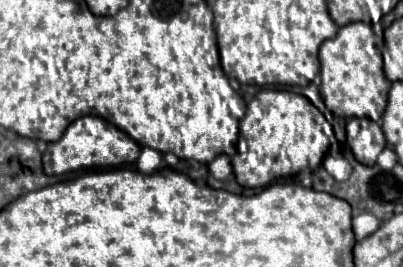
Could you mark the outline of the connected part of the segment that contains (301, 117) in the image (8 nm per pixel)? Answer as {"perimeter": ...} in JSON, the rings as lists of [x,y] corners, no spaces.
{"perimeter":[[[262,89],[248,103],[248,111],[240,119],[240,135],[236,145],[238,151],[232,157],[236,181],[242,187],[258,189],[258,187],[268,187],[280,177],[290,177],[290,175],[298,175],[304,169],[314,169],[322,163],[322,159],[329,151],[329,135],[334,135],[331,124],[304,95],[298,95],[294,91],[282,91],[282,89]]]}

